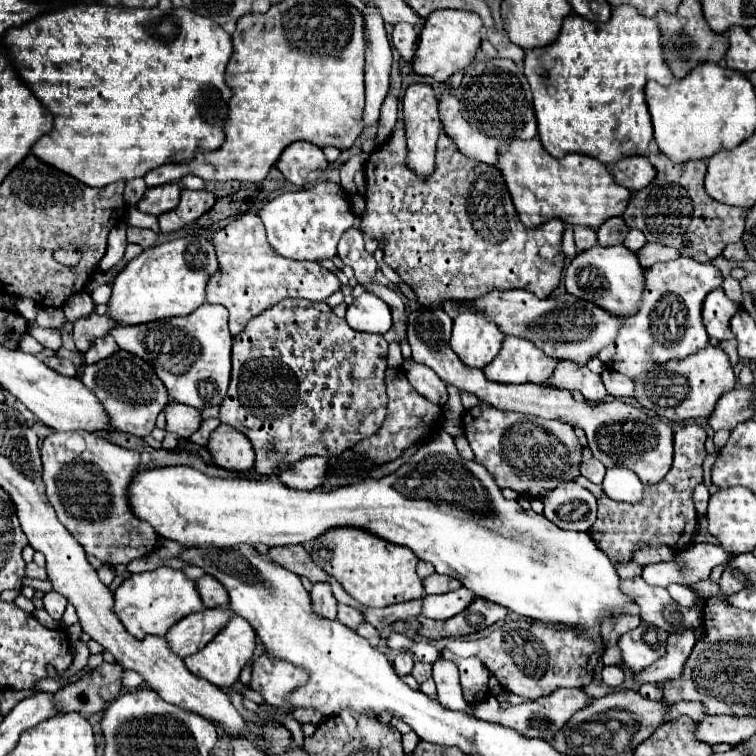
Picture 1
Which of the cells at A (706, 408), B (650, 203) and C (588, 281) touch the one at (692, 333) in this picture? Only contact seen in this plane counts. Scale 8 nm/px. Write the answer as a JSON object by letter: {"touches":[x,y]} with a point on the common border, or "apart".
{"A":{"touches":[668,360]},"B":{"touches":[696,260]},"C":{"touches":[642,296]}}

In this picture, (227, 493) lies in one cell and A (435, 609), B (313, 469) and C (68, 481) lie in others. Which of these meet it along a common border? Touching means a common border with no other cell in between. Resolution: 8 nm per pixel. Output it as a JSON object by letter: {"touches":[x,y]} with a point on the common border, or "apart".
{"A":{"touches":[470,590]},"B":{"touches":[294,487]},"C":{"touches":[134,513]}}

